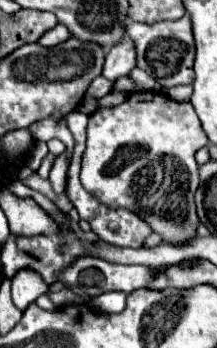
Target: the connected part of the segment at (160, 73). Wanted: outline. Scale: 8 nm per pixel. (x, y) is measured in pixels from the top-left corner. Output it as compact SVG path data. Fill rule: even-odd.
M184 16L180 20L170 22L154 22L154 24L126 24L126 34L134 40L136 46L136 66L142 68L148 76L152 76L160 86L170 88L178 84L192 84L194 80L194 38L190 18Z

